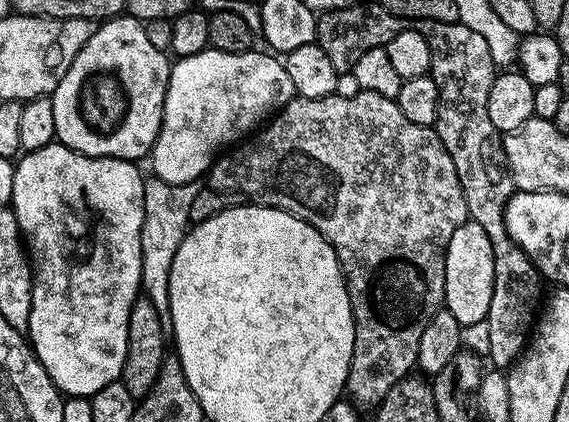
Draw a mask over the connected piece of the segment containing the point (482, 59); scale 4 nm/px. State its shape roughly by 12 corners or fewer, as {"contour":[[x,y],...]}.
{"contour":[[418,20],[435,132],[494,248],[486,358],[508,368],[542,275],[504,223],[512,173],[488,107],[498,67],[460,22]]}

